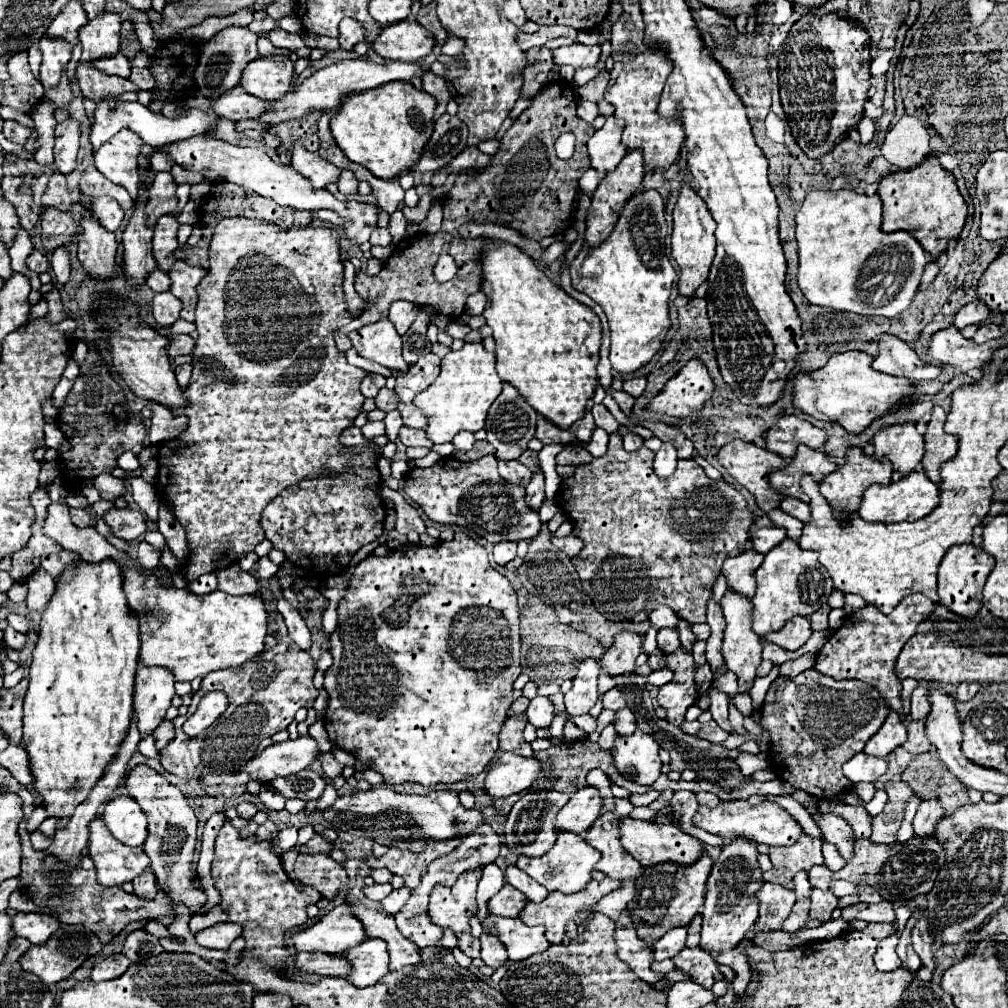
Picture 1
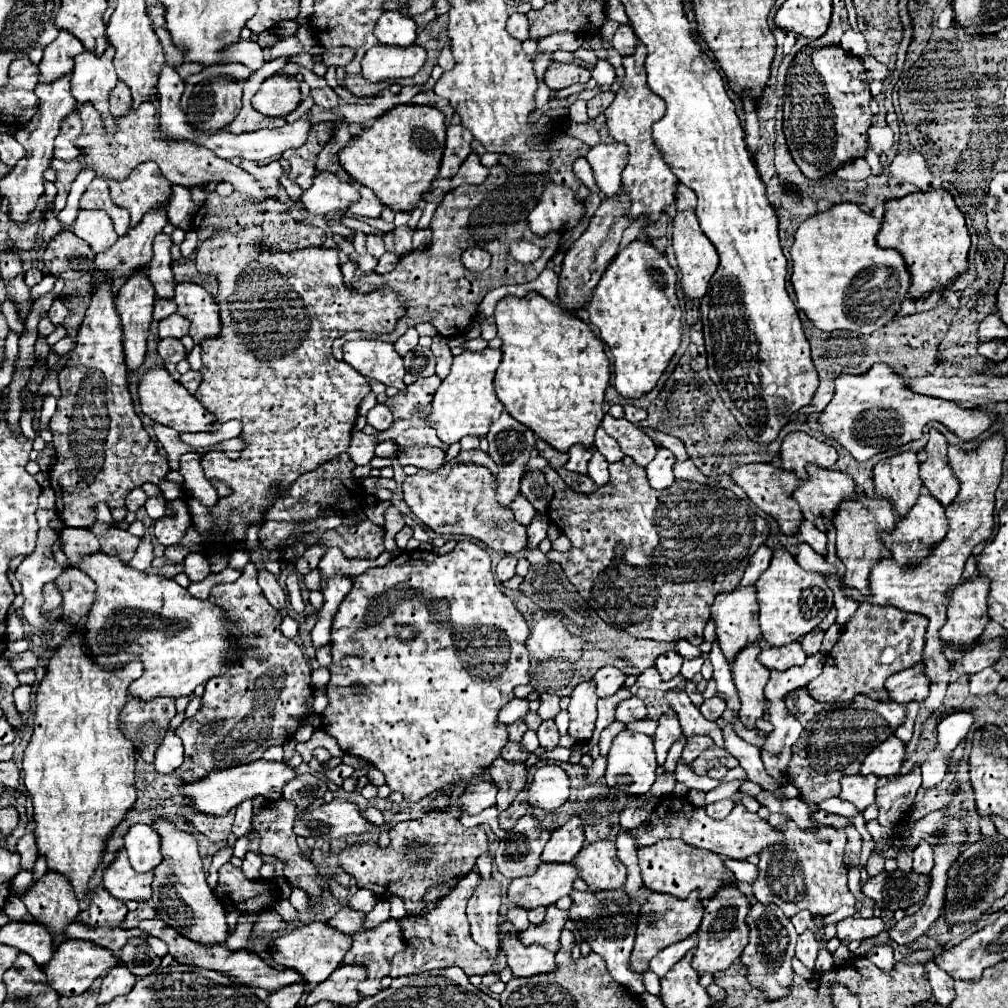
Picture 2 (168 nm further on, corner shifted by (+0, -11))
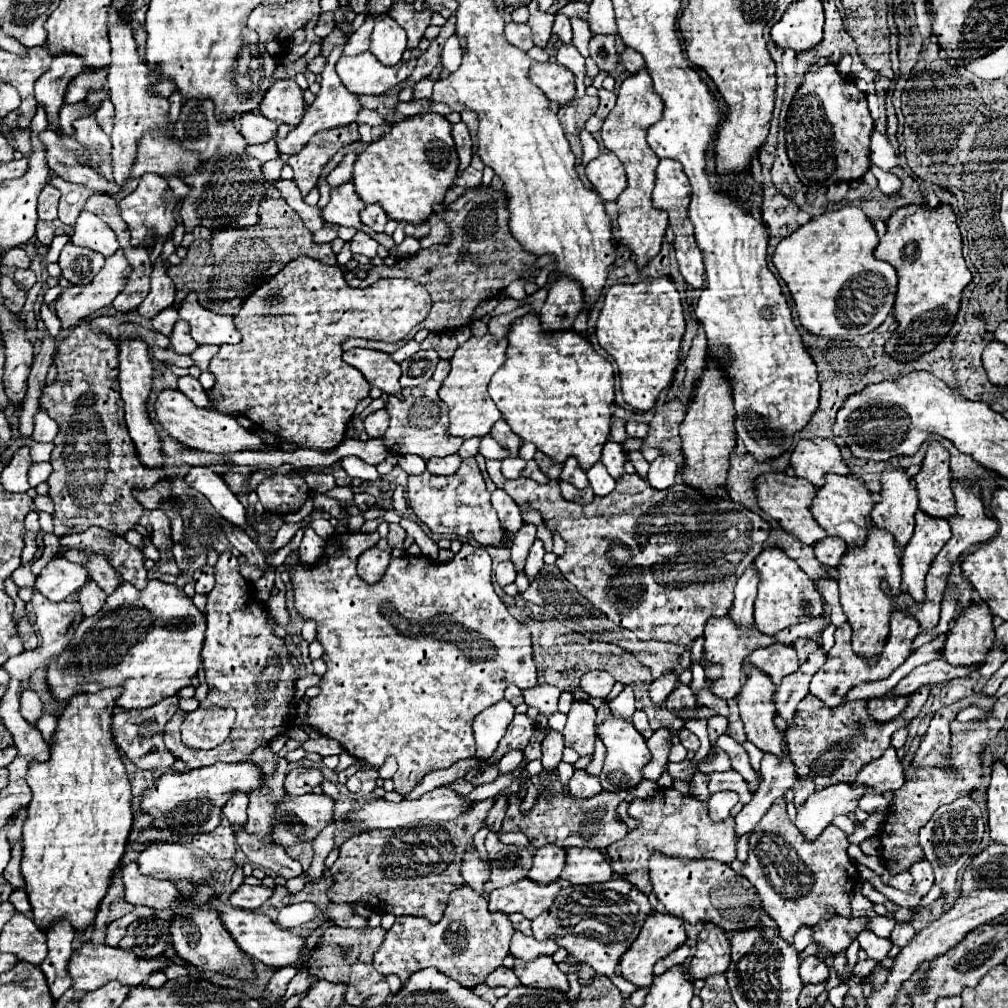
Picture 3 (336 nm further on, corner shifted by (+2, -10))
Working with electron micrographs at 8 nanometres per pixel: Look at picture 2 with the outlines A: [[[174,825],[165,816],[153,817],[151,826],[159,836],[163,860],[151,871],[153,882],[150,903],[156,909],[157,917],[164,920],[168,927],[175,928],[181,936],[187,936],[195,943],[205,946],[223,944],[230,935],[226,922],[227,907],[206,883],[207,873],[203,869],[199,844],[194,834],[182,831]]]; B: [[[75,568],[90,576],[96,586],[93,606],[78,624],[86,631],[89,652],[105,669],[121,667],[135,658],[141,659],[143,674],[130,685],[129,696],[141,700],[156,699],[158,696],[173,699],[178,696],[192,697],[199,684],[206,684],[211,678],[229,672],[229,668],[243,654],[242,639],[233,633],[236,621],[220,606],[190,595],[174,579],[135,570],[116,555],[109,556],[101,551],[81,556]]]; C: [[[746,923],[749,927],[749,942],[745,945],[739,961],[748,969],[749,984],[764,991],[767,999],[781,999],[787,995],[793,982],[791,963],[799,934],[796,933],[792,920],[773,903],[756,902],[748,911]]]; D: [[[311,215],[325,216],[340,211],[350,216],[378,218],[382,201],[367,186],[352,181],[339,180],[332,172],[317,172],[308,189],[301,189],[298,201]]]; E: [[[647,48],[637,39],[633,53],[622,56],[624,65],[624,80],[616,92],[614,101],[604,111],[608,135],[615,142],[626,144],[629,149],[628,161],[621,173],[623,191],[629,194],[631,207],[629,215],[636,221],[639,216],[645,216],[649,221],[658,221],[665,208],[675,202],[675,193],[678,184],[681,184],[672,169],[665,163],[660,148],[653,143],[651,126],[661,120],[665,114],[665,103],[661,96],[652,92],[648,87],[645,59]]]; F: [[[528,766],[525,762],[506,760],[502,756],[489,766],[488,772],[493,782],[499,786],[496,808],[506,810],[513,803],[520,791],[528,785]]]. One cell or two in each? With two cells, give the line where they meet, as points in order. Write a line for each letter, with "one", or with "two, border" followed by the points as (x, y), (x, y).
A: one
B: one
C: one
D: two, border (358, 185), (357, 192), (359, 197), (346, 209), (347, 213)
E: one
F: one

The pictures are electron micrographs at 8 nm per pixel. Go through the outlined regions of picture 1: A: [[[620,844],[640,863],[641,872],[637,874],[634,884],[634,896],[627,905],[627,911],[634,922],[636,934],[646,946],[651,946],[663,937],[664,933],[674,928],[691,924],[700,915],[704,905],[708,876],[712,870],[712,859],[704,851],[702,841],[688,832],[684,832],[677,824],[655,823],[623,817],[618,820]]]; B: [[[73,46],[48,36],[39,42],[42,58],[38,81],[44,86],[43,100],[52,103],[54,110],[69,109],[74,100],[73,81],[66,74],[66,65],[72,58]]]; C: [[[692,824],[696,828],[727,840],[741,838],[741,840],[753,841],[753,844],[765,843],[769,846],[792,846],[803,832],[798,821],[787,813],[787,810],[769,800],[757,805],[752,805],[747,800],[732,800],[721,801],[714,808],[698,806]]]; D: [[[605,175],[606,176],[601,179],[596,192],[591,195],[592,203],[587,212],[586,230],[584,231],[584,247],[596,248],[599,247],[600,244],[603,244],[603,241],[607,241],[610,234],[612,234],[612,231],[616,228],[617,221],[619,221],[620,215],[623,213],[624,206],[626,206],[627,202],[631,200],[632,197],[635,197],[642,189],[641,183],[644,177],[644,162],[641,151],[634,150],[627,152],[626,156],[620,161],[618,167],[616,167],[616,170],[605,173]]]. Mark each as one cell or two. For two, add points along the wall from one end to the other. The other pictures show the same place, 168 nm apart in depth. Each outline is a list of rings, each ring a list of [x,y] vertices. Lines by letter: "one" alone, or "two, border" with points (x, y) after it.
A: two, border (704, 851), (689, 865), (663, 862), (641, 868)
B: one
C: one
D: one

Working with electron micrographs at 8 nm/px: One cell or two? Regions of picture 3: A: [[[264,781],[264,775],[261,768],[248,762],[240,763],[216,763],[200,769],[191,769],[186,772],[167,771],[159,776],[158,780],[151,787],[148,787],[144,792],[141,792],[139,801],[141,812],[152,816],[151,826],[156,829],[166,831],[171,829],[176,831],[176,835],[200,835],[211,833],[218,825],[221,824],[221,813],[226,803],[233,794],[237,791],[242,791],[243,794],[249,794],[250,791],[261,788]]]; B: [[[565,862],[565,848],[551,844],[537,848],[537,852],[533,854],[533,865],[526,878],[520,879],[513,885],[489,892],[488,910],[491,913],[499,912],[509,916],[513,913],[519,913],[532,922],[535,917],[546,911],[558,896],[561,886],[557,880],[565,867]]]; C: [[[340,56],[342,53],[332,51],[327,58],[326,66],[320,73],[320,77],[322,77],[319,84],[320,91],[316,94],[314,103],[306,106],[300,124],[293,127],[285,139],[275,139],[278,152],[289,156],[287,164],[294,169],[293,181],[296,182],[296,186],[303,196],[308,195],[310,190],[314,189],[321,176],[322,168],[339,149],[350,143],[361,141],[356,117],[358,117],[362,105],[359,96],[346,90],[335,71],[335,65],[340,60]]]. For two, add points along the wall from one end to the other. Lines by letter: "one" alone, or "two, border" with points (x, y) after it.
A: one
B: two, border (527, 877), (539, 884), (556, 882)
C: two, border (355, 123), (352, 122), (318, 130), (296, 153), (289, 156)

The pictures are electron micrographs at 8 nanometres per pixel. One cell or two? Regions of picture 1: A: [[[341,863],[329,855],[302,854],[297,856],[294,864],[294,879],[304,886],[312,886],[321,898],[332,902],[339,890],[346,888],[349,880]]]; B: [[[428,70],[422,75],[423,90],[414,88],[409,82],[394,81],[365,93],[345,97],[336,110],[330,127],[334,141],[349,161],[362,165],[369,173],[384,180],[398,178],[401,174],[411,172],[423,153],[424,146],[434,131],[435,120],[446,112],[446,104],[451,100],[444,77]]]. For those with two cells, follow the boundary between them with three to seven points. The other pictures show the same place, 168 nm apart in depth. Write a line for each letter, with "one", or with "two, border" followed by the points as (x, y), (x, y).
A: one
B: two, border (422, 90), (425, 90), (436, 101), (433, 112), (435, 119)

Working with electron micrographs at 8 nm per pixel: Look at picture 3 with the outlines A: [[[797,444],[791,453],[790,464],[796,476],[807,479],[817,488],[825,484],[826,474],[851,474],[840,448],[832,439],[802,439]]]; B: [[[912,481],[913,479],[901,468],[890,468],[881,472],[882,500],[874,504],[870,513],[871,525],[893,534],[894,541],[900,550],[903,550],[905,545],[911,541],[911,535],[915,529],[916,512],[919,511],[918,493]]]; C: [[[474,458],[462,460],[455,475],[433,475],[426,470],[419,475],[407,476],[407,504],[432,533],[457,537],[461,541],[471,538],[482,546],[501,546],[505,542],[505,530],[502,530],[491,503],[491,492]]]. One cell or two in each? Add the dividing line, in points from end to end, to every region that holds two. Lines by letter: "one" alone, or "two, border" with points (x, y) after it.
A: one
B: one
C: one

